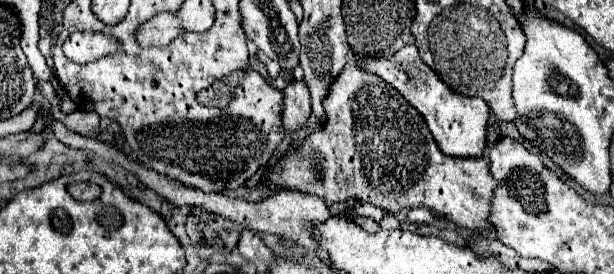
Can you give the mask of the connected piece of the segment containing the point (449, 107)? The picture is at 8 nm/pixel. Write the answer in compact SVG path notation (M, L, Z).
M405 46L393 58L387 60L359 60L359 66L367 72L377 74L395 90L399 90L409 104L413 104L419 114L425 118L427 128L431 130L439 150L447 156L481 156L485 148L485 134L487 134L487 118L489 106L481 98L471 96L457 96L435 72L421 60L417 46Z

